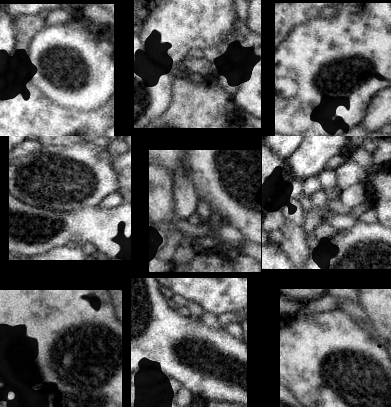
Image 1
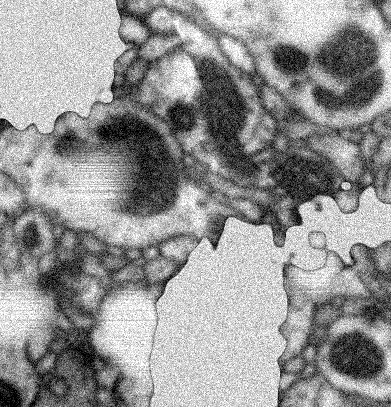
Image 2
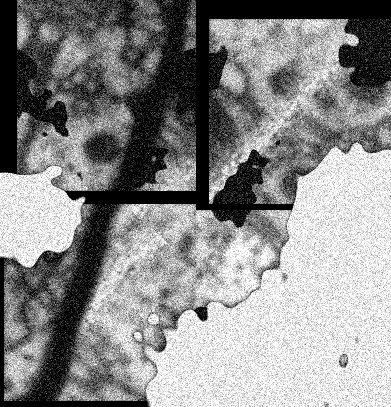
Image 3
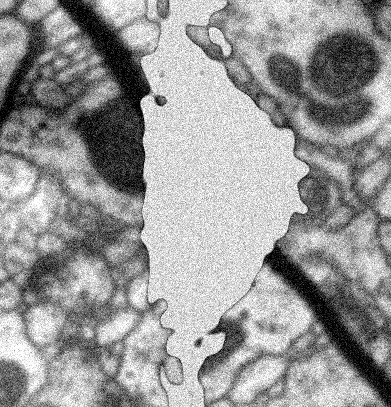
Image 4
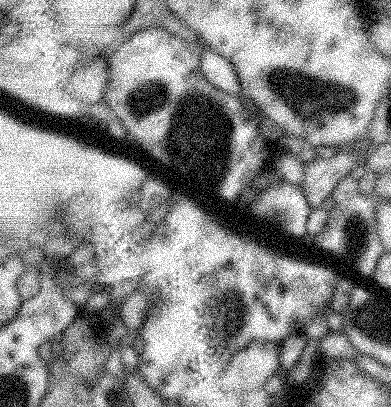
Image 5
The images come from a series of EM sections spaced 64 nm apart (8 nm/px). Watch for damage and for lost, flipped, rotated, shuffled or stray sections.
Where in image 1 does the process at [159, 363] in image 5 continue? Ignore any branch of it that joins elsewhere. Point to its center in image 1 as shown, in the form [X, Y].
[318, 83]

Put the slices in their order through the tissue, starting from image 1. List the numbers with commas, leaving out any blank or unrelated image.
1, 4, 2, 3, 5

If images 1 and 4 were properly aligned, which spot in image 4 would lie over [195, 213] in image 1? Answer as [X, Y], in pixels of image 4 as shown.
[64, 198]

